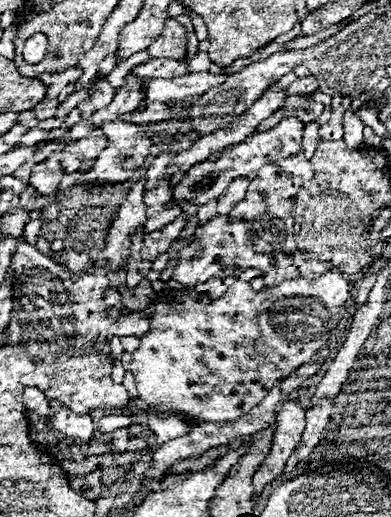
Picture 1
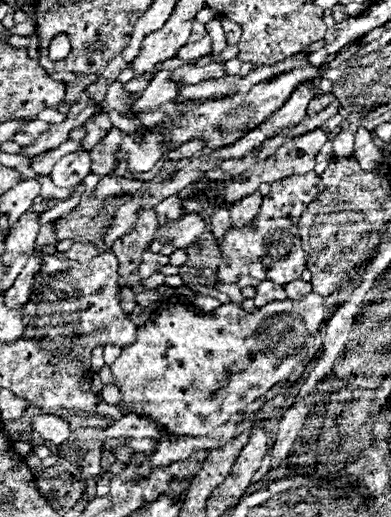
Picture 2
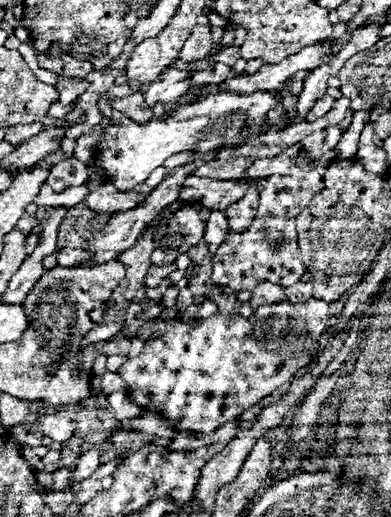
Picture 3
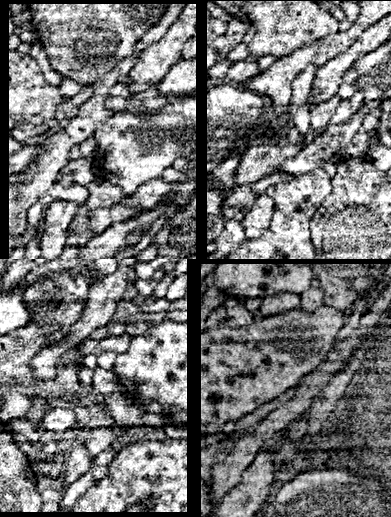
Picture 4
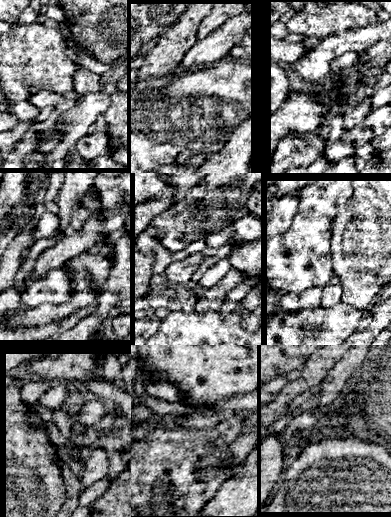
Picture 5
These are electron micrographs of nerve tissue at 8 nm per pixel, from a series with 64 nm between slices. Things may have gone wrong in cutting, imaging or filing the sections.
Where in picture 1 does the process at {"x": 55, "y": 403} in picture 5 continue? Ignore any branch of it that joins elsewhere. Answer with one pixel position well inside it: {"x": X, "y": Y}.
{"x": 35, "y": 400}

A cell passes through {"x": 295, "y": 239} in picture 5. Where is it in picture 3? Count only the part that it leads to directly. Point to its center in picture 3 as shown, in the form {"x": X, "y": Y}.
{"x": 269, "y": 252}

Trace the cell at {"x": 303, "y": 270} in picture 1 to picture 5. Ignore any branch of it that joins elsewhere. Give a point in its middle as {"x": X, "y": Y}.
{"x": 333, "y": 295}

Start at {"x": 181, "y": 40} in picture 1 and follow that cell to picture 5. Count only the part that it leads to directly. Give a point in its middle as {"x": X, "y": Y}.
{"x": 223, "y": 9}

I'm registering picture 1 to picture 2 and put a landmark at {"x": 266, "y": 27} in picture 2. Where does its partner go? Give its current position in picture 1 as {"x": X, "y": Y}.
{"x": 235, "y": 21}

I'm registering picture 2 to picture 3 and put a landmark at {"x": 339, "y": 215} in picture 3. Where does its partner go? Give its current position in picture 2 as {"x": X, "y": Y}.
{"x": 334, "y": 214}

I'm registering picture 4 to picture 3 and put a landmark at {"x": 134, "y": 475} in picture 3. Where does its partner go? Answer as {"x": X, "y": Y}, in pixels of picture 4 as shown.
{"x": 124, "y": 469}

